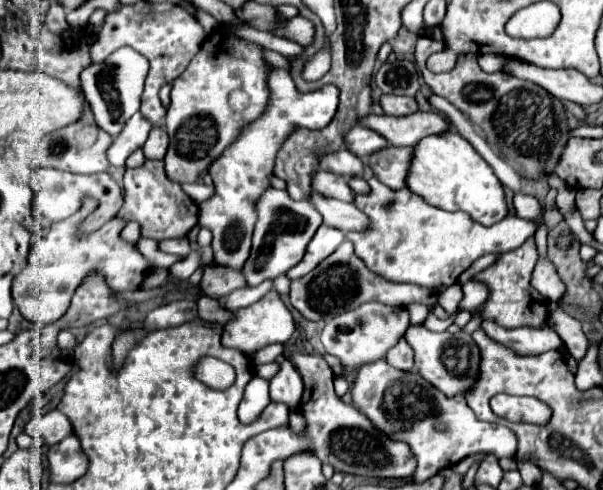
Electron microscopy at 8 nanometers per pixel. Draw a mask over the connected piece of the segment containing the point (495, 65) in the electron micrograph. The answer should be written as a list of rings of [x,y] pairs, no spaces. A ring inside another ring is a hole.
[[[485,54],[485,56],[479,58],[481,68],[487,70],[487,72],[499,72],[503,68],[503,62],[505,62],[505,58],[499,56],[499,54],[489,54],[489,56]]]

